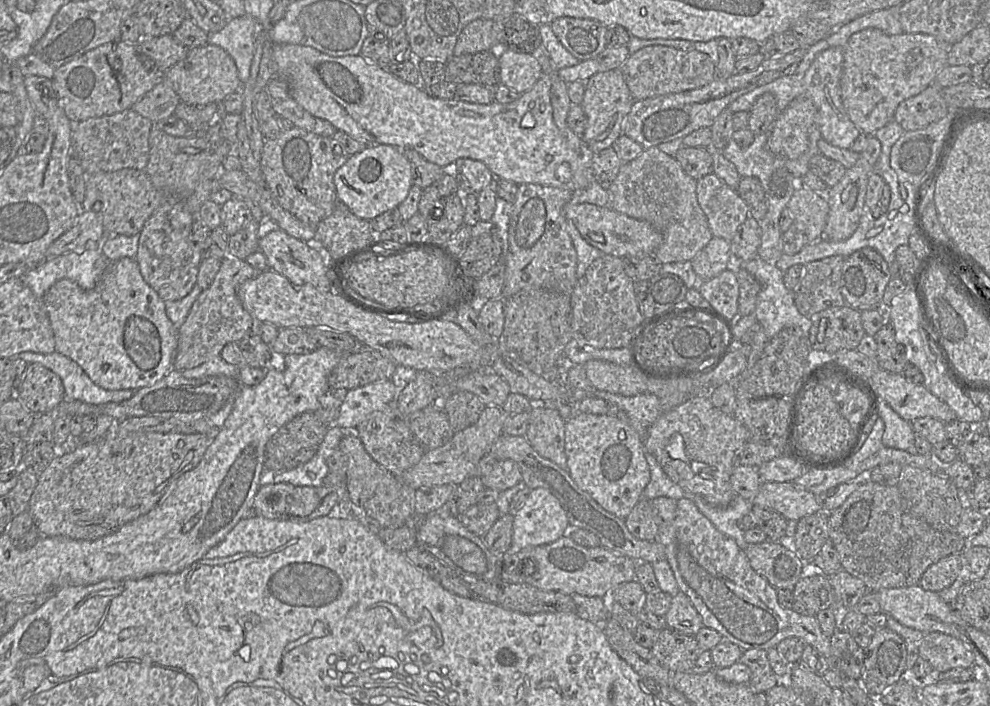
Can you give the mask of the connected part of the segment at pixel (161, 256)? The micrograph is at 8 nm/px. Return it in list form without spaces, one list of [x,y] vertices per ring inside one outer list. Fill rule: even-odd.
[[[164,201],[143,225],[135,260],[142,277],[164,302],[177,301],[195,286],[203,255],[190,241],[193,216],[182,202]]]

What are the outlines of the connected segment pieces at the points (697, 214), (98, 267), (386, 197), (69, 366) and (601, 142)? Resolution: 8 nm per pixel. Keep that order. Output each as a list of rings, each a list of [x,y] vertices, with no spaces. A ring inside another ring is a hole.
[[[657,146],[623,163],[607,189],[608,206],[622,214],[651,224],[663,236],[654,256],[662,263],[691,261],[713,238],[708,219],[697,199],[697,180],[689,176],[675,157]]]
[[[99,245],[96,248],[87,248],[81,253],[69,252],[45,260],[35,269],[29,269],[22,279],[39,299],[60,279],[69,279],[89,290],[96,285],[110,262],[100,251]]]
[[[368,145],[360,153],[349,157],[335,172],[334,185],[339,202],[344,203],[355,216],[371,221],[389,210],[398,208],[407,198],[413,185],[412,167],[400,149],[390,145]]]
[[[57,351],[51,354],[23,352],[14,358],[23,359],[28,364],[39,363],[56,373],[62,380],[67,400],[78,400],[93,405],[120,403],[130,399],[135,392],[131,389],[106,390],[101,388],[76,362]]]
[[[620,69],[600,71],[585,82],[581,107],[587,117],[587,125],[581,139],[587,154],[612,147],[623,134],[623,123],[633,103],[634,99]]]

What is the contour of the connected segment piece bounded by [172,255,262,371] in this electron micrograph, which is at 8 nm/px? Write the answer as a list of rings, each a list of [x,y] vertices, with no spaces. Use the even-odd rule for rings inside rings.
[[[229,255],[221,260],[221,268],[211,286],[201,291],[185,322],[177,331],[173,369],[182,371],[201,365],[212,357],[220,355],[226,344],[239,342],[249,330],[256,326],[257,321],[245,310],[238,297],[238,288],[243,282],[256,278],[261,272],[245,260]]]

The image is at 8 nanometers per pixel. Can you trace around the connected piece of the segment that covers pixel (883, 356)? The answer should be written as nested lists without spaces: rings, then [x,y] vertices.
[[[891,322],[884,324],[873,338],[877,344],[875,360],[880,369],[901,374],[908,365],[908,361],[895,339]]]

